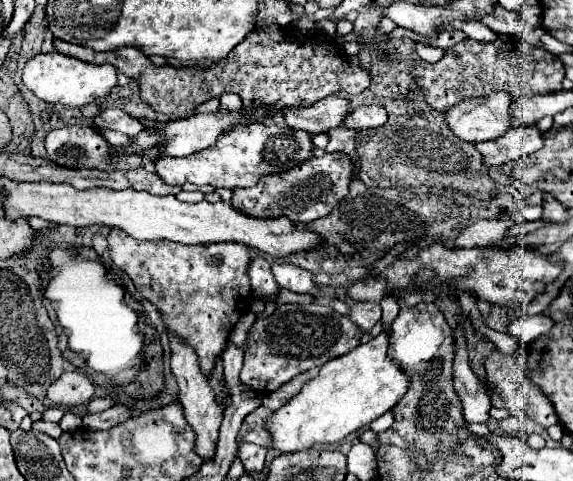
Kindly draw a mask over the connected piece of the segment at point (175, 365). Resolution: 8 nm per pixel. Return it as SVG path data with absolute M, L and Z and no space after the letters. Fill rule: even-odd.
M167 331L169 335L169 345L171 345L171 371L179 383L179 401L185 409L185 419L197 433L197 453L203 459L211 459L215 453L215 443L217 443L217 433L219 425L223 419L223 407L217 403L215 393L209 385L209 377L199 369L199 357L195 357L195 349L189 345L183 345L181 337L175 337L175 333Z

